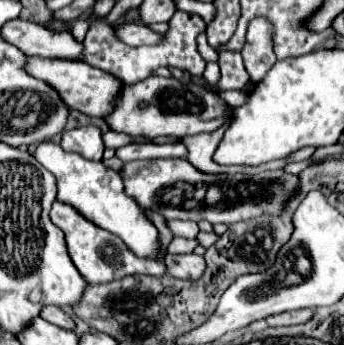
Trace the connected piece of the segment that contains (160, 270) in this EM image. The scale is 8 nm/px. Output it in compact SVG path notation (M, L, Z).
M55 202L51 208L51 222L55 222L65 232L65 242L69 248L69 256L75 264L75 268L81 272L81 276L89 284L107 284L111 280L119 280L121 276L133 276L133 274L151 274L151 276L163 276L165 264L163 260L143 260L137 258L129 248L111 232L101 230L99 226L91 224L75 208Z

